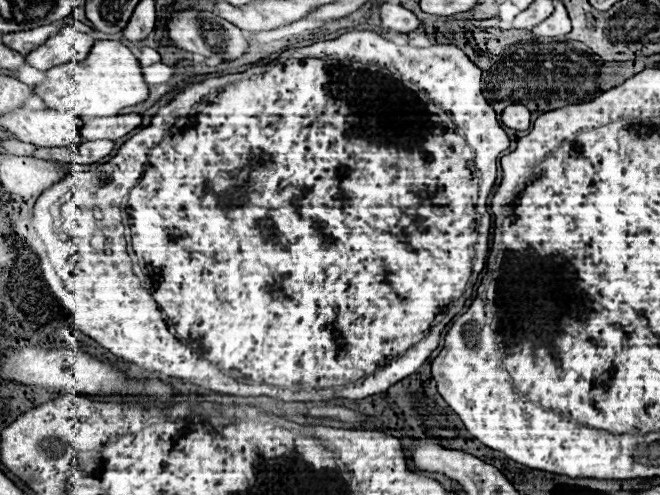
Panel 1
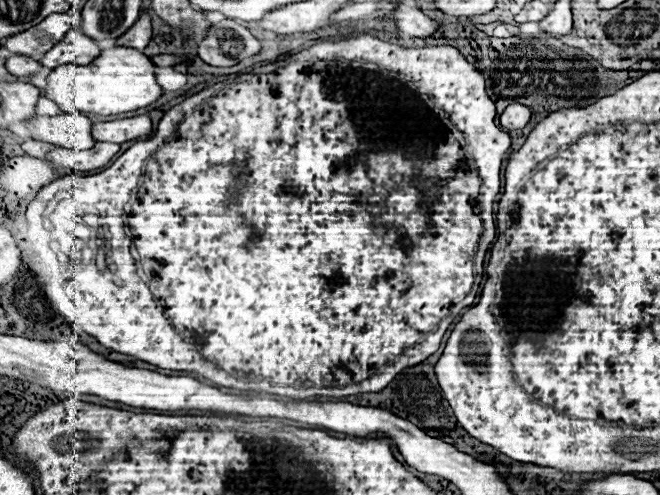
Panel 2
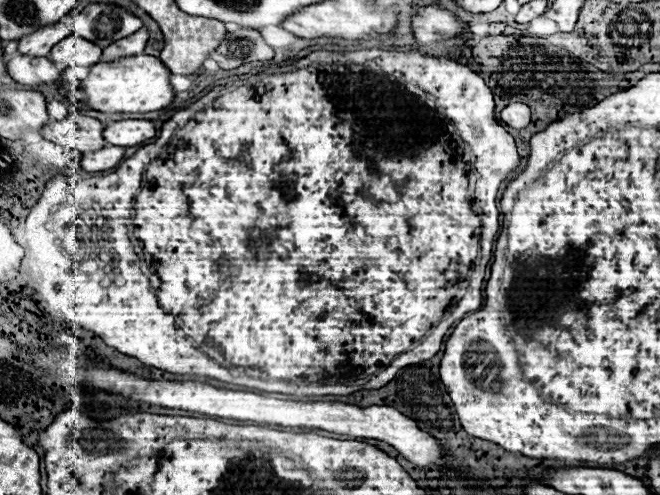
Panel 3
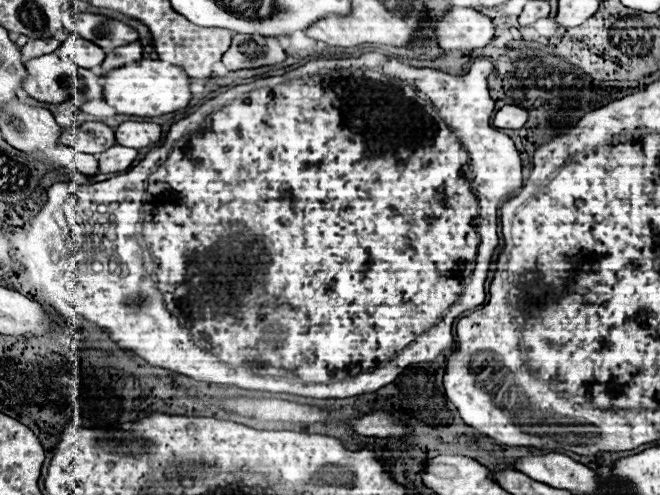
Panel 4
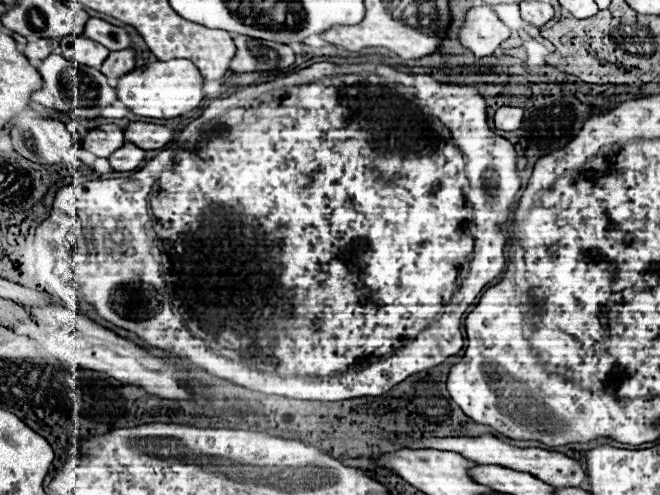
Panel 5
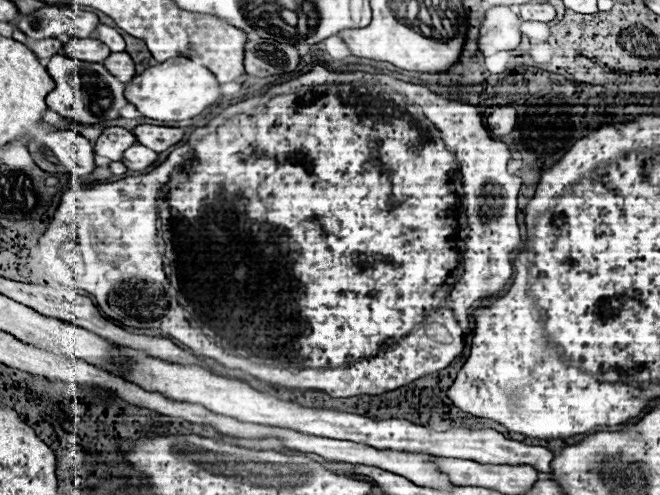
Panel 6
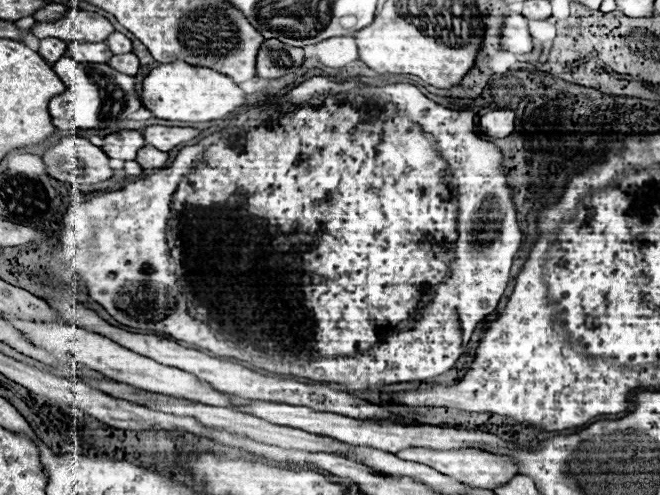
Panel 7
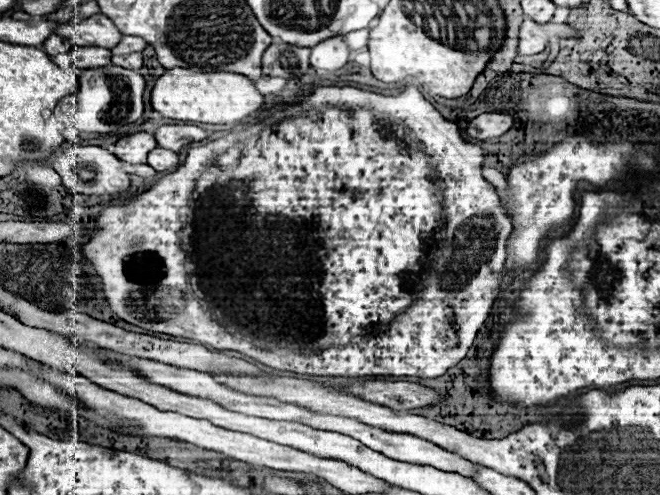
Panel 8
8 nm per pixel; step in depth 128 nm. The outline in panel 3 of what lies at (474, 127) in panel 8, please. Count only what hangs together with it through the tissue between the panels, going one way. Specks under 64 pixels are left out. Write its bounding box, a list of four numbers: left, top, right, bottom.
[500,102,530,128]

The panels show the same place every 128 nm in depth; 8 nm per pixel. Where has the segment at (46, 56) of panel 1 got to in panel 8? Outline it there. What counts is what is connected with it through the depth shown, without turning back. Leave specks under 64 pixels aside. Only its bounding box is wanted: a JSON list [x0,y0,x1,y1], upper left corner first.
[70,46,112,70]

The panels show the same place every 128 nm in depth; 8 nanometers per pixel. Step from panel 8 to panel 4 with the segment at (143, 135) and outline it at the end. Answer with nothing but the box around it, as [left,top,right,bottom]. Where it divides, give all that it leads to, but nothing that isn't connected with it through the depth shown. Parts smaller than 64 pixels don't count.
[60,122,116,154]

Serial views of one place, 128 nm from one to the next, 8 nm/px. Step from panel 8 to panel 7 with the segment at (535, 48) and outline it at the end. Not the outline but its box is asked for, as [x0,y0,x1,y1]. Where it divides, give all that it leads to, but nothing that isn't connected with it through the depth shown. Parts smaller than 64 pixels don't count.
[502,14,534,54]

